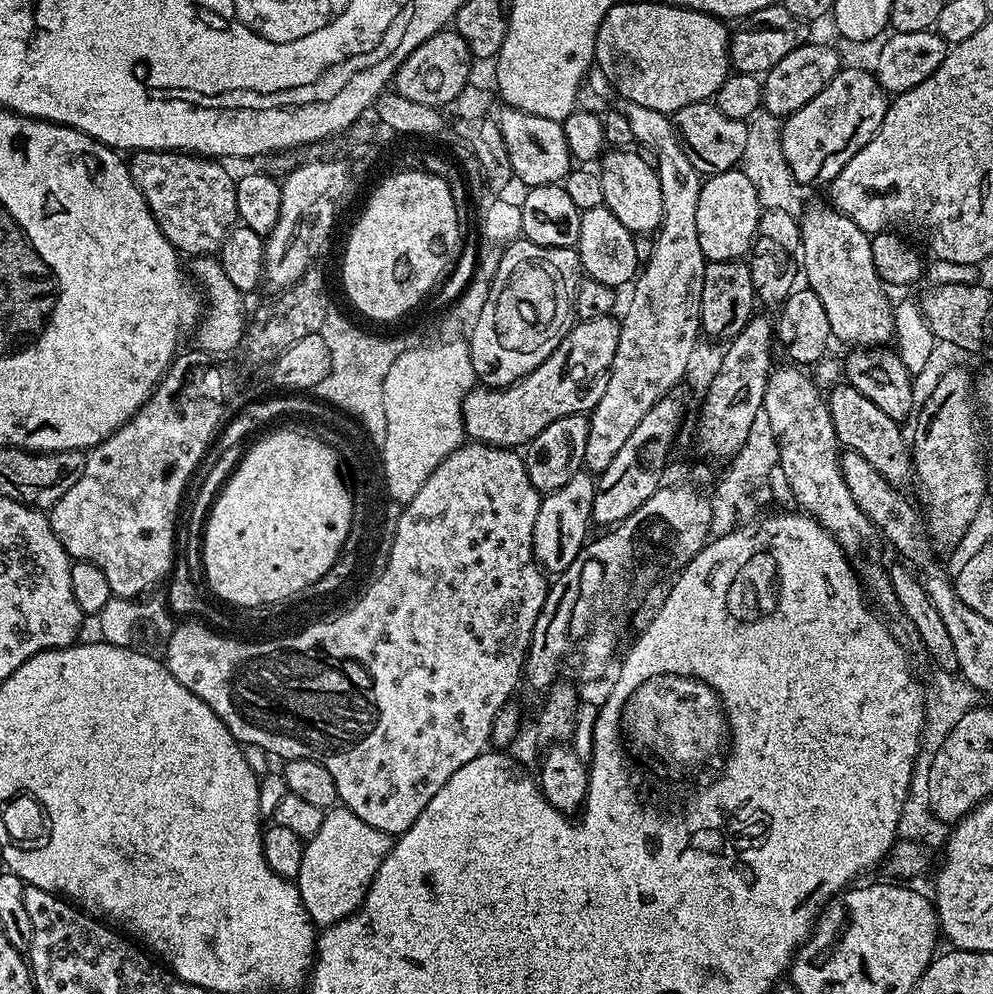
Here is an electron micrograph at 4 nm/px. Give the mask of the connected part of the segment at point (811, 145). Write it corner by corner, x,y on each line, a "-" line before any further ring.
841,67
835,78
822,91
814,94
814,98
810,98
806,106
783,121
780,140
782,154
785,155
796,184
803,186
812,184
815,180
831,182
842,170
842,166
846,166
846,162
850,162
850,158
854,158
854,154
858,154
858,150
862,150
862,146
866,146
866,142
874,138
878,126
882,126
882,118
889,103
889,97
869,69
867,72
864,68

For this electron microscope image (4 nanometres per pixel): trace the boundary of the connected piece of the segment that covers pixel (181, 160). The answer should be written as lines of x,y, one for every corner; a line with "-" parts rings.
171,150
133,152
127,165
162,234
176,247
177,253
195,258
219,249
238,220
236,180
219,159

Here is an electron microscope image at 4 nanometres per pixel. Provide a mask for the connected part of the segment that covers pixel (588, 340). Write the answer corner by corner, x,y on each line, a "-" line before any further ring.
611,315
593,320
582,320
573,323
572,329
562,338
562,342
530,374
526,374
516,384
508,388
487,388
484,386
473,386
464,399
464,434
469,441
482,444
492,444
496,448
511,448
527,445
528,441
550,422
562,418
571,412
591,413
597,402
602,398
608,381
608,371
612,369
614,354
618,350
619,323

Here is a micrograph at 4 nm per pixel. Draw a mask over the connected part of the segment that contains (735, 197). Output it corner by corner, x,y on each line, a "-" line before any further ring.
739,170
717,172
701,183
696,207
698,246
702,246
705,261
739,260
752,251
759,230
762,207
754,183

